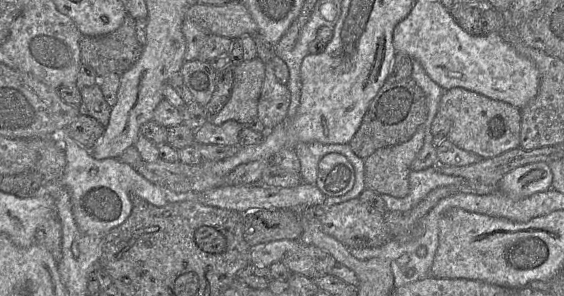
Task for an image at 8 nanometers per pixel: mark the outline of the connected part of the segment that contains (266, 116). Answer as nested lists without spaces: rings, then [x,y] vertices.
[[[272,61],[265,64],[266,72],[258,102],[258,118],[266,129],[272,129],[286,117],[291,101],[287,85],[278,82]]]

